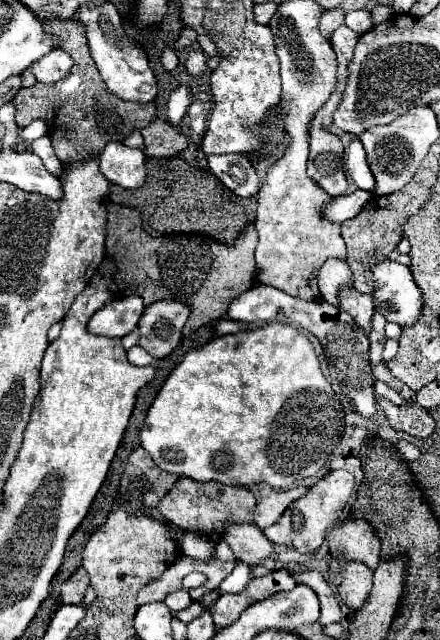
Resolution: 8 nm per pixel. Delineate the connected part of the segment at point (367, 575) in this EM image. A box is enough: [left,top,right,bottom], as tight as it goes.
[329,561,373,609]

